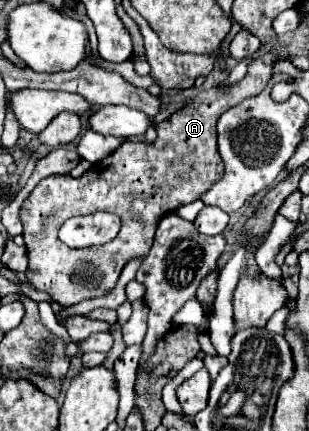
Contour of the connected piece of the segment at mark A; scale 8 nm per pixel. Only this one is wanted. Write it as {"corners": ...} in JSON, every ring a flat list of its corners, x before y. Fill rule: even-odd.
{"corners":[[282,46,280,48,270,48,258,60,252,60,248,64,248,74,240,82,230,84,230,86,218,84,214,88,202,90,188,106,184,106,180,112,172,114,170,120,156,126,158,138,152,144,144,144,140,140,126,140,118,150,108,154,104,160,96,162,80,178,72,178,70,174,58,174,58,176,44,178,32,190,32,194,24,200,24,204,20,208,20,222,24,226,22,236,24,236,24,242,26,242,26,250,28,250,28,270,26,270,28,282,36,290,48,292,54,298,54,302,58,302,60,306,66,306,66,308,74,306,82,300,106,296,116,286,122,268,130,260,144,258,146,252,150,252,154,232,156,232,156,226,158,226,160,218,174,212,182,204,190,204,190,202,202,198,202,194,214,182,218,182,222,178,222,158,220,158,218,146,216,146,216,120,220,118,220,114,224,110,240,104,242,100,246,100,250,96,260,94,266,88,268,80,272,78,272,66,280,60,286,60,286,58,288,58,286,48,282,48],[98,210,114,212,122,218,122,228,120,228,118,236,112,242,108,242,104,246,88,246,88,248,74,250,74,248,68,248,66,244,62,244,58,240,58,230,68,218,94,214]]}

